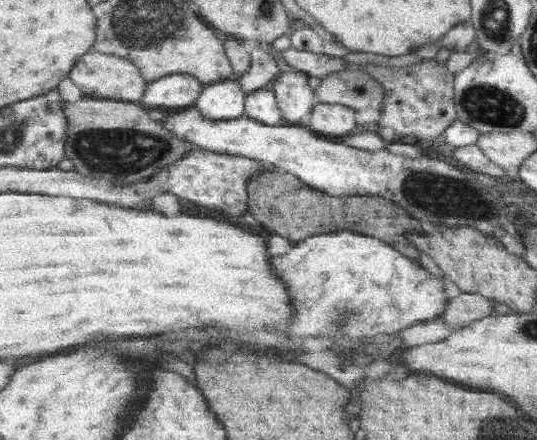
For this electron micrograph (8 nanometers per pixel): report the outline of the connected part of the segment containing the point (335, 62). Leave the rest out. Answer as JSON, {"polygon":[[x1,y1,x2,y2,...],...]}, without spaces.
{"polygon":[[291,46,278,56,281,56,291,68,305,72,311,77,317,77,321,81,336,71,343,71,346,63,338,56,312,53]]}

